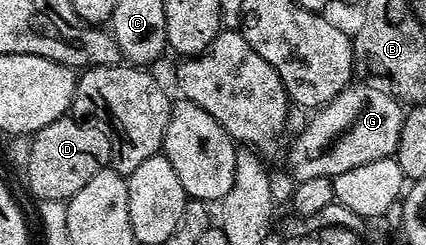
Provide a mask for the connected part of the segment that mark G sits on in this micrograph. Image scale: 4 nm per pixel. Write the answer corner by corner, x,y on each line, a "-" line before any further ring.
358,81
350,82
349,86
344,87
338,93
336,97
331,100
330,103
326,103
324,107
314,110
313,115
309,119
309,124
298,133
293,139
293,144
288,144
287,155
289,151
289,171
294,175
294,180
297,183
302,183
303,181
311,181
311,177
327,177
332,179
333,176
339,173
347,173
347,169
356,169
359,165
367,165
367,161
379,161
380,159
387,159
397,154
397,146
401,140
401,130
403,129
403,121
405,120
405,111
403,110
402,104
398,102
396,98
388,91
389,95
385,91
380,91
377,87
368,87
365,83
357,83

